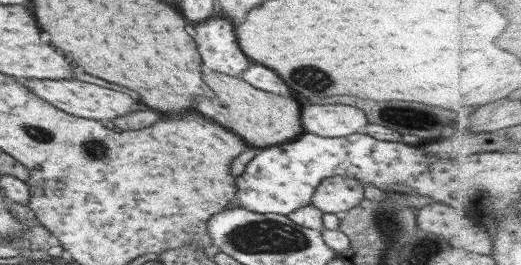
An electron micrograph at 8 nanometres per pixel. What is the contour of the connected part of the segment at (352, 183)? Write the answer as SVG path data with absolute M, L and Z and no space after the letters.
M334 175L316 187L311 204L326 214L341 214L358 206L364 199L363 184L356 177Z

